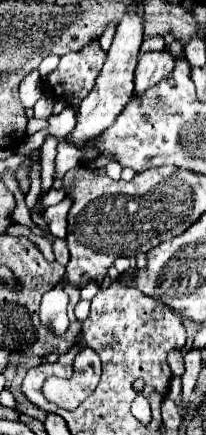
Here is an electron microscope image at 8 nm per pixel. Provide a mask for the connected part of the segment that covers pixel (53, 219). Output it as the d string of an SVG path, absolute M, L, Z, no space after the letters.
M64 198L56 206L46 208L46 212L42 214L42 218L44 218L44 222L46 222L46 226L48 226L48 230L50 230L52 236L66 238L66 216L68 216L70 206L72 206L70 198Z

